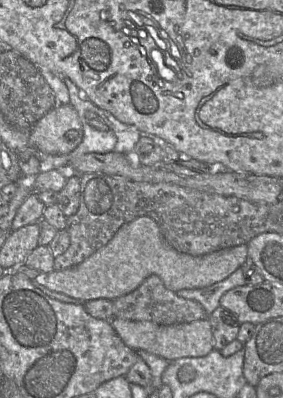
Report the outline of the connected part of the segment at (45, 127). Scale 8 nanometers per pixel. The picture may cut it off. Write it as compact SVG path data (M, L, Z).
M70 104L57 105L37 121L29 132L29 144L49 155L66 155L83 140L83 126Z

